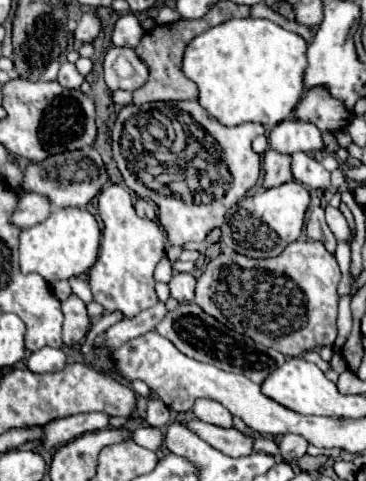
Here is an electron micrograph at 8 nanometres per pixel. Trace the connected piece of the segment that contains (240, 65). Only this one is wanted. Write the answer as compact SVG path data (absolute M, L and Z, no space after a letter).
M232 18L222 22L204 34L196 36L184 52L184 74L198 86L200 106L224 126L238 126L244 122L258 122L264 126L276 126L290 118L298 100L304 94L304 70L306 70L306 40L296 32L262 18Z

